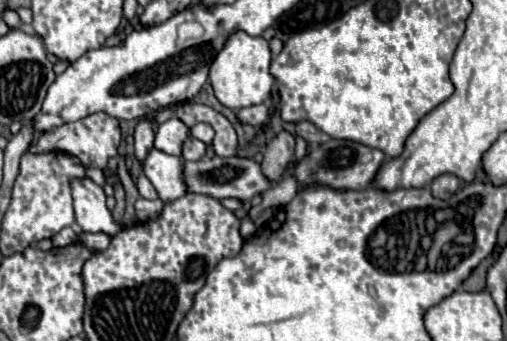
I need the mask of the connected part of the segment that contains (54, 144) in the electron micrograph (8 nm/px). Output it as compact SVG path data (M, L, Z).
M96 112L96 114L86 116L82 120L76 120L76 122L64 124L64 126L60 126L56 130L48 130L48 132L40 134L38 142L32 144L28 150L30 152L66 150L66 152L78 156L82 160L82 164L104 170L108 158L118 154L118 146L120 146L120 124L118 124L118 120L108 116L108 114L104 114L104 112Z

